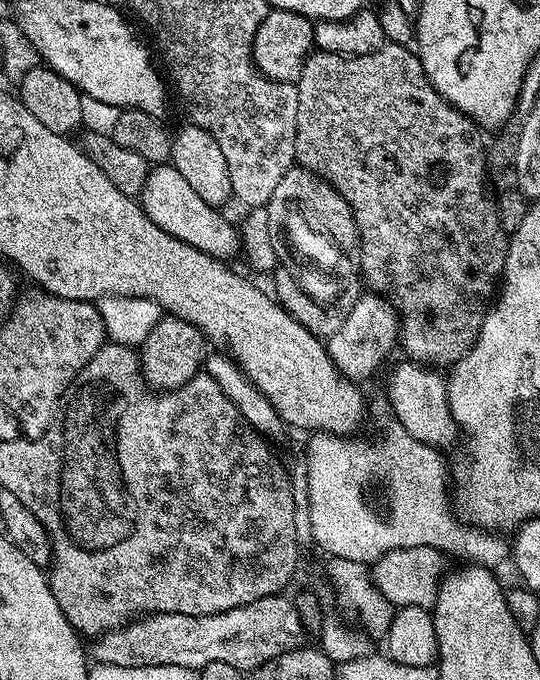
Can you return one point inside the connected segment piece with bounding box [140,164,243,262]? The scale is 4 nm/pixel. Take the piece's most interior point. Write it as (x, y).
(168, 200)

